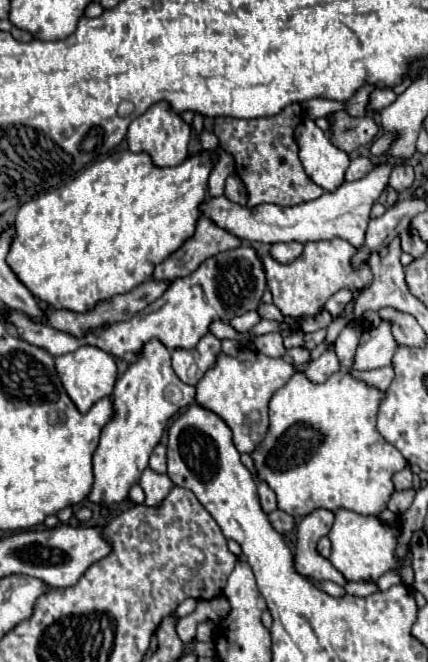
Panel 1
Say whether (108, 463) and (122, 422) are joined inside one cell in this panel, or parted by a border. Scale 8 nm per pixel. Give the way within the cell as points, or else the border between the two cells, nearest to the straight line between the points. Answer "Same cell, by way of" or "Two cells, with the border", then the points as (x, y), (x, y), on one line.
Same cell, by way of (119, 455)

